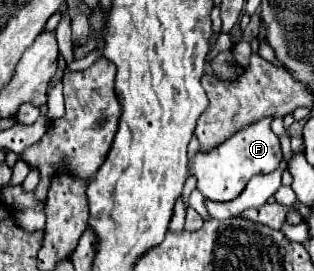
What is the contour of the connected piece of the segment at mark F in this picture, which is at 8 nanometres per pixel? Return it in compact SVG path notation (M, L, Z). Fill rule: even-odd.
M261 119L255 125L237 131L233 137L209 153L197 153L191 173L197 177L197 189L205 199L231 201L245 189L253 175L275 171L281 165L281 159L281 143L279 137L271 131L271 119Z

